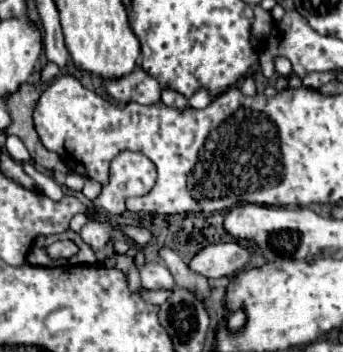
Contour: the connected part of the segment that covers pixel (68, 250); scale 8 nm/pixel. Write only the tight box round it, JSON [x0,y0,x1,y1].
[45,241,79,259]

